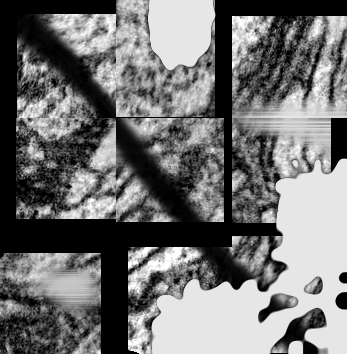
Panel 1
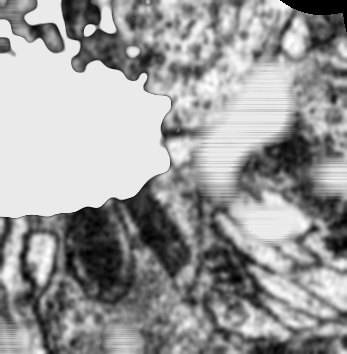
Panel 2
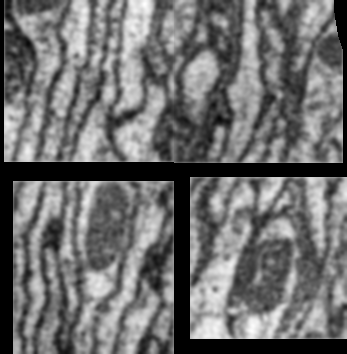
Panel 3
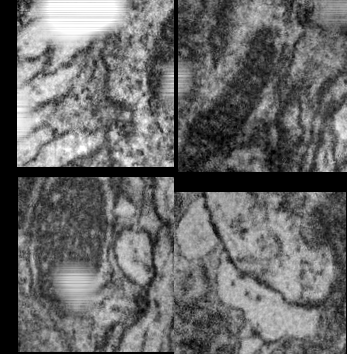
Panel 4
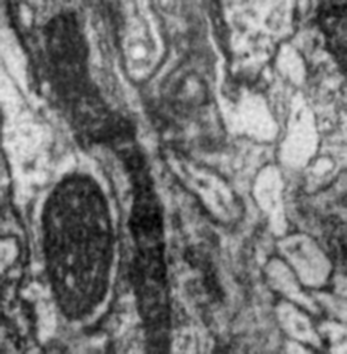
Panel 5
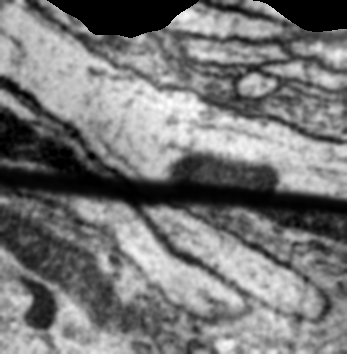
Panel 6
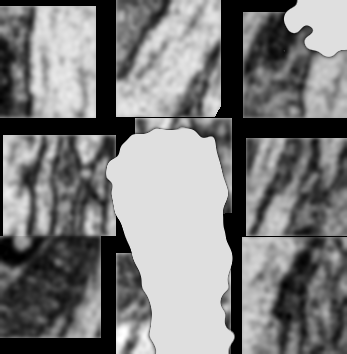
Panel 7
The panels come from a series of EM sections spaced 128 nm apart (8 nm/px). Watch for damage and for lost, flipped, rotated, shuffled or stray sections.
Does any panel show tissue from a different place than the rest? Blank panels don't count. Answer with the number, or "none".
3

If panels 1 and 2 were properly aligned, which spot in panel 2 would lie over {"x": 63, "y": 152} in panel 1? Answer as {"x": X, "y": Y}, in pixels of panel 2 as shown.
{"x": 308, "y": 204}

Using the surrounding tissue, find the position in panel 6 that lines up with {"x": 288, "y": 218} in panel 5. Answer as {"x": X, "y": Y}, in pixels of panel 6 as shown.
{"x": 168, "y": 327}

